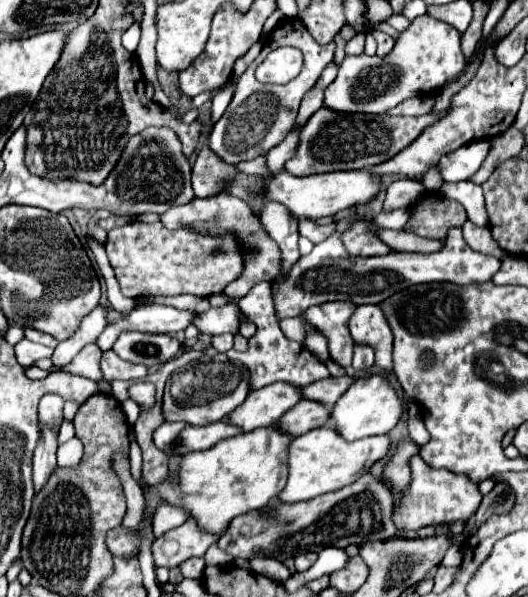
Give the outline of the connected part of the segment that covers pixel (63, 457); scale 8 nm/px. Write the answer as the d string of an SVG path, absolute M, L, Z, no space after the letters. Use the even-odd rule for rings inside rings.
M73 437L71 441L67 441L65 445L61 445L57 449L57 463L59 467L77 467L81 463L81 457L83 457L83 445L77 437Z

